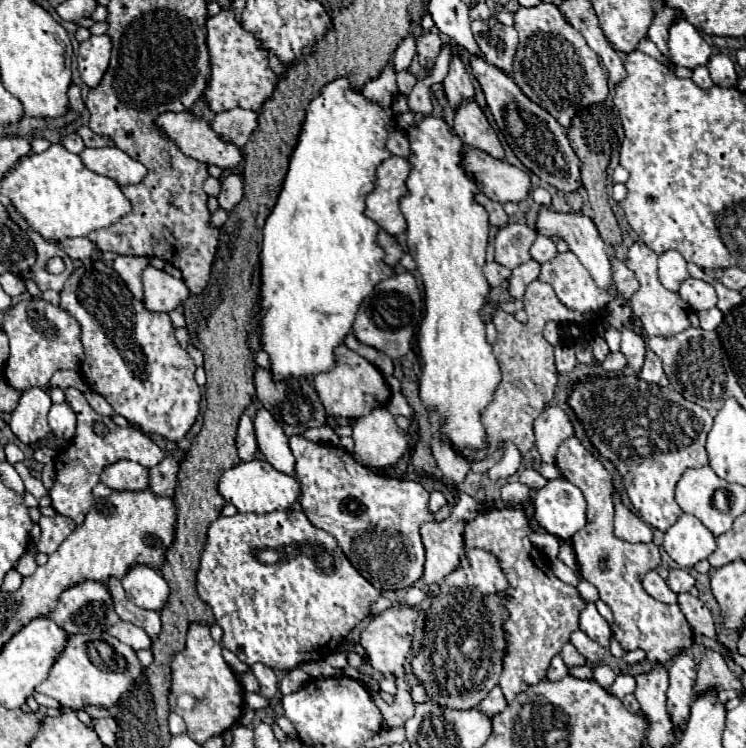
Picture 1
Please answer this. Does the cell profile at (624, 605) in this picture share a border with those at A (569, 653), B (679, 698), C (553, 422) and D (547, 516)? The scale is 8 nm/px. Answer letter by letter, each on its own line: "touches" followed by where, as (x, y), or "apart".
A: apart
B: touches (674, 656)
C: touches (559, 445)
D: touches (584, 499)

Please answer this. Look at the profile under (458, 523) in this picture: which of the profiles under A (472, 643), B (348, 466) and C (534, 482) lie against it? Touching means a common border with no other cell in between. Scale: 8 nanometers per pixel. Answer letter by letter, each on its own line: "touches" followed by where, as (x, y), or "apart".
A: touches (453, 571)
B: touches (424, 545)
C: apart

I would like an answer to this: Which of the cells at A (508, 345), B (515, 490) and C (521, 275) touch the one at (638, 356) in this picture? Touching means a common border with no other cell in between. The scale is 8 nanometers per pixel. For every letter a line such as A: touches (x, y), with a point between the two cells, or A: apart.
A: apart
B: apart
C: apart

